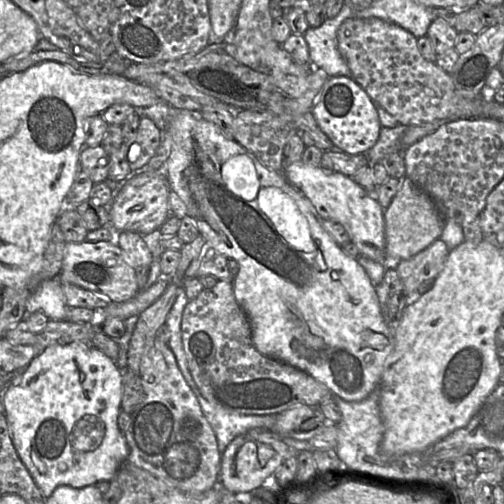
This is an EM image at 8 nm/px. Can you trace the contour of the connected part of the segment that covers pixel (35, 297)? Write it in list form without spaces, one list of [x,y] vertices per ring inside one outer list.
[[[59,278],[43,281],[26,303],[26,313],[42,311],[49,320],[65,320],[67,314],[66,300]]]

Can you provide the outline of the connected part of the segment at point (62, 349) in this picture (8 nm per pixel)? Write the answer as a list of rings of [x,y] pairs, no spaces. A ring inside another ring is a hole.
[[[82,342],[45,348],[2,393],[3,414],[14,447],[45,498],[60,485],[83,488],[116,478],[129,455],[125,434],[117,423],[122,395],[123,370],[104,352]]]

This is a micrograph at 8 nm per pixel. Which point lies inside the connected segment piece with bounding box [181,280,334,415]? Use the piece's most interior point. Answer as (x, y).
(229, 371)

